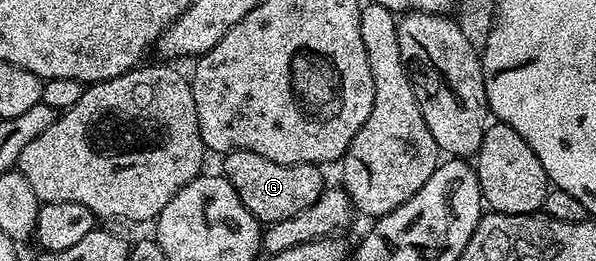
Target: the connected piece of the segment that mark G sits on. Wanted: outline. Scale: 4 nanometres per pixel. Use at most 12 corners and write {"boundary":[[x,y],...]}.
{"boundary":[[223,155],[223,178],[257,222],[310,208],[326,189],[316,164]]}

